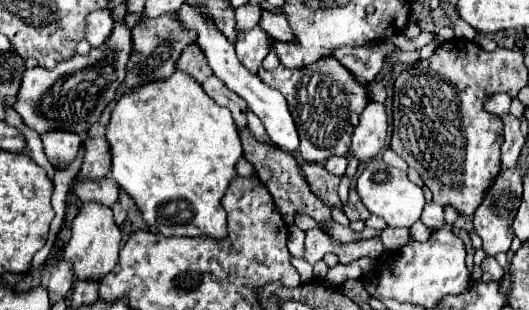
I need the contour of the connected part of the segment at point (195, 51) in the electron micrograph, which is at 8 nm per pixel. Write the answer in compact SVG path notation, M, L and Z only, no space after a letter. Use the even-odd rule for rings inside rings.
M191 43L183 49L183 53L177 61L177 69L189 73L199 83L203 83L207 77L213 75L211 67L207 67L207 59L205 59L203 51L199 51L199 47L195 47L195 43Z

